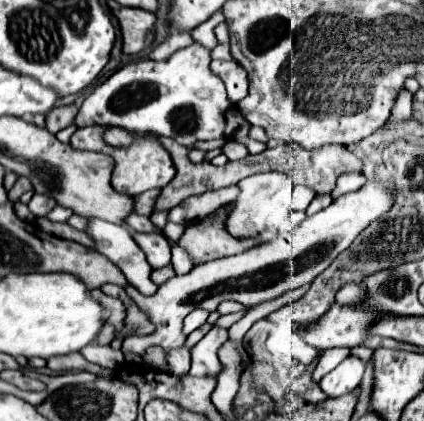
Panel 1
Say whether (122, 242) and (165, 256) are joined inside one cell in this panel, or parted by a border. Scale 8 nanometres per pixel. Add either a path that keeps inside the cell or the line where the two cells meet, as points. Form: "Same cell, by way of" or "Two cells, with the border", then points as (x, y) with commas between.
Two cells, with the border (133, 232), (133, 240), (145, 253), (147, 262), (154, 269)

